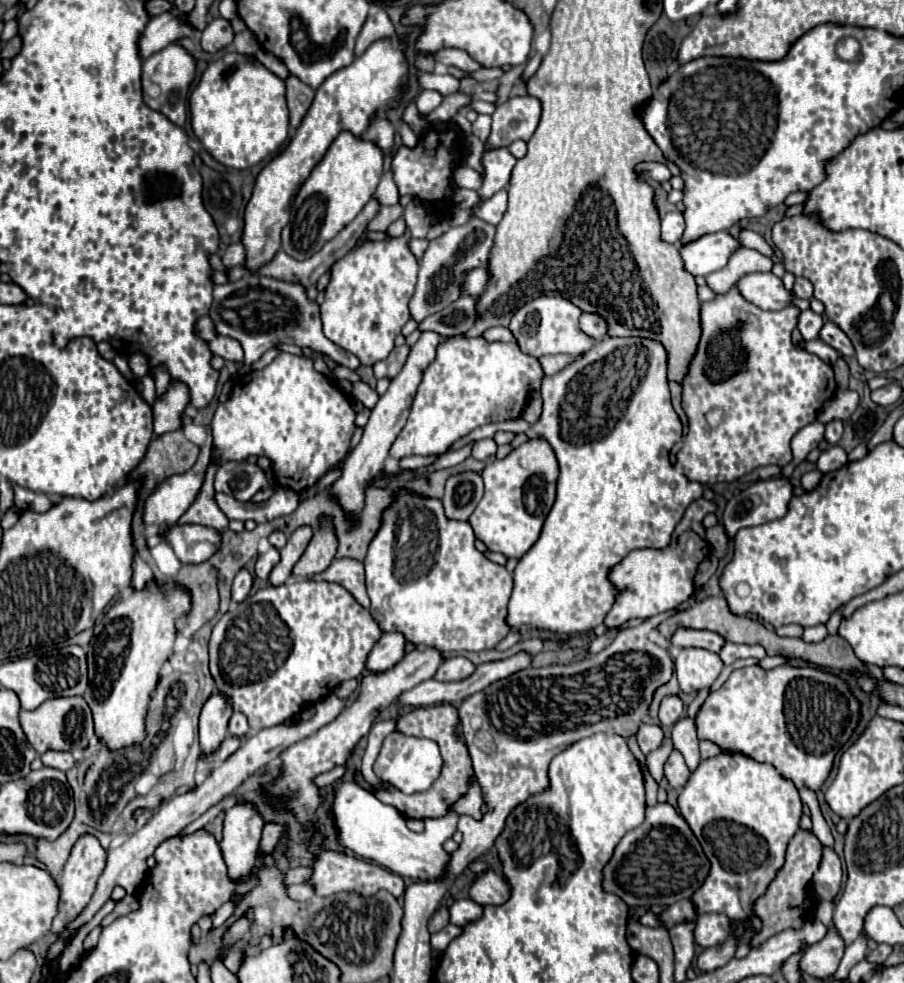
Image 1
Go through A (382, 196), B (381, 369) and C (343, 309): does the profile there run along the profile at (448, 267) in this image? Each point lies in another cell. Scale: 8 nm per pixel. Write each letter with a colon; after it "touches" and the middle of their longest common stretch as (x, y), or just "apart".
A: apart
B: apart
C: touches (414, 289)

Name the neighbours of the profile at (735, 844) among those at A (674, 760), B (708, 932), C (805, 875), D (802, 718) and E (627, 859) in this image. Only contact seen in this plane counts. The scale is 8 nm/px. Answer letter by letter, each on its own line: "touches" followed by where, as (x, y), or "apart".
A: touches (684, 782)
B: touches (715, 913)
C: touches (765, 889)
D: touches (766, 763)
E: touches (698, 843)

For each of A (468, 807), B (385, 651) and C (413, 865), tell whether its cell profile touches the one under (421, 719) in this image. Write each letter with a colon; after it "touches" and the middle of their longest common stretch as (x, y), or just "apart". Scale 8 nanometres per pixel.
A: touches (464, 794)
B: apart
C: touches (389, 805)

